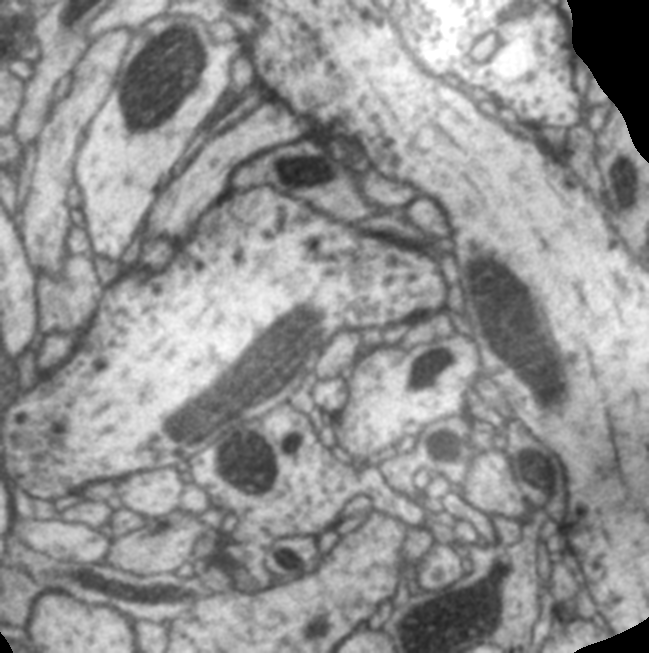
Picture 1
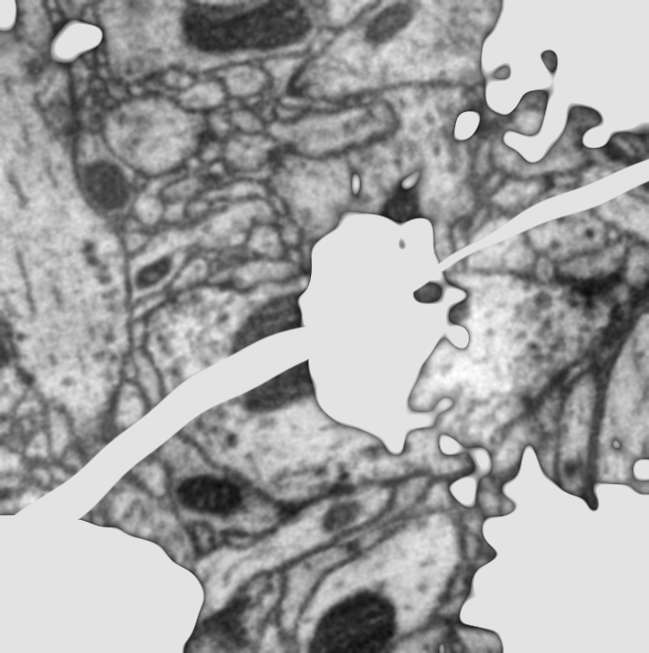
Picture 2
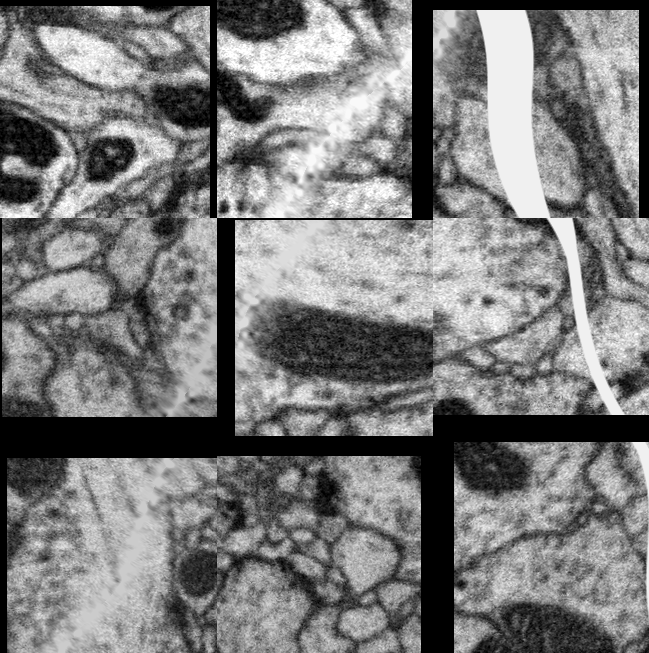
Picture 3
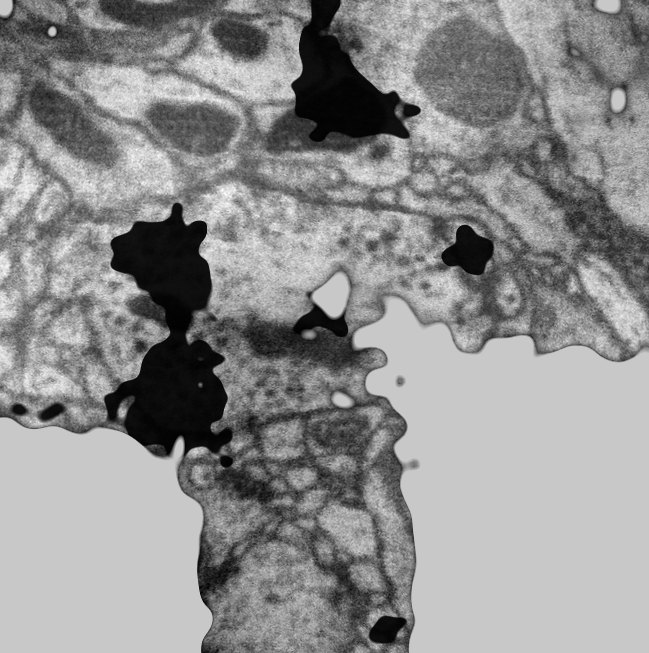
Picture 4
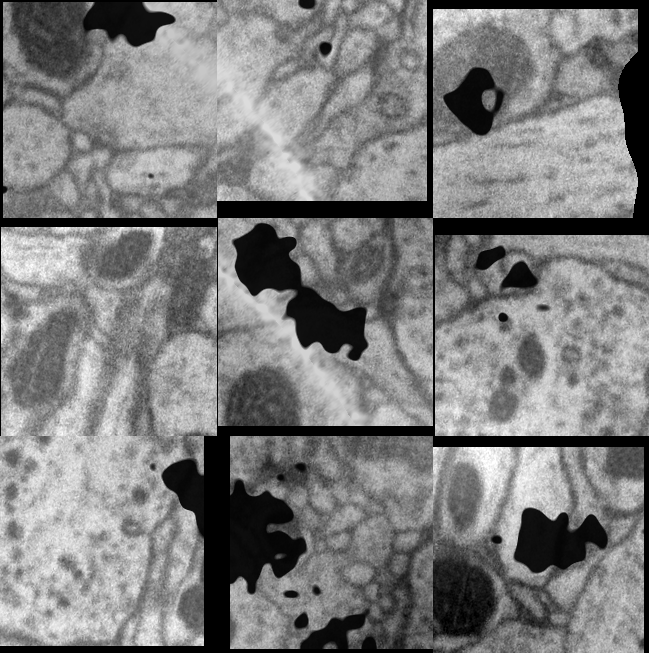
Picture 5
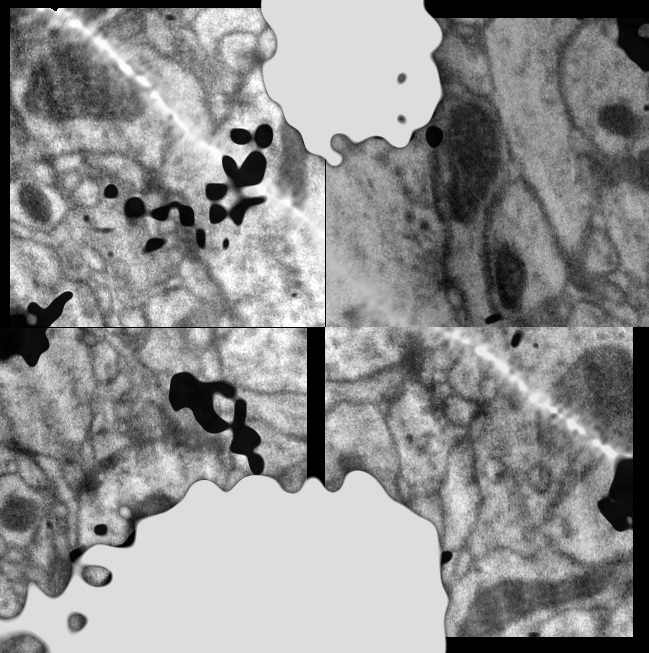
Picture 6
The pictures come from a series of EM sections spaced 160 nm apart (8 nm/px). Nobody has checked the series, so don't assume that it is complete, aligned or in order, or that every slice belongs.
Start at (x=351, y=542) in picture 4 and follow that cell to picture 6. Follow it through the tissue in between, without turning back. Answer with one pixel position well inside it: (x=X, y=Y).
(x=104, y=367)

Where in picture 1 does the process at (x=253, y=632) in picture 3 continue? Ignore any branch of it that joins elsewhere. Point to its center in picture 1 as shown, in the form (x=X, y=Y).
(x=493, y=487)

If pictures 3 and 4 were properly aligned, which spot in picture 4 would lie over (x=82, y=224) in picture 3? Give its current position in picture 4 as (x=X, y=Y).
(x=37, y=283)

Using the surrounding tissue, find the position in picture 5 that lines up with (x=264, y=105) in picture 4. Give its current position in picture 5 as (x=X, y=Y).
(x=480, y=524)

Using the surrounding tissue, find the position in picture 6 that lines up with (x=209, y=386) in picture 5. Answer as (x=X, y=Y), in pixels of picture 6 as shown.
(x=619, y=60)

